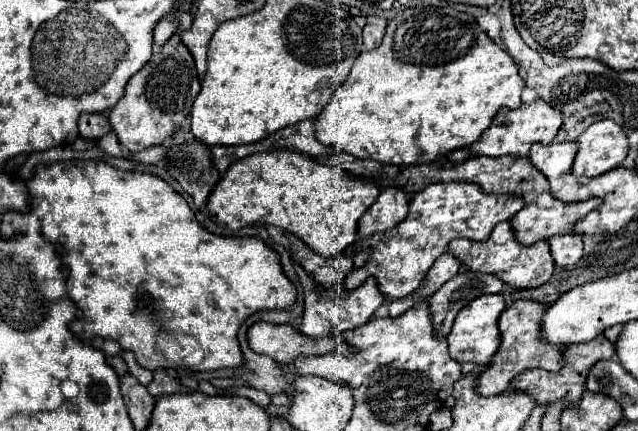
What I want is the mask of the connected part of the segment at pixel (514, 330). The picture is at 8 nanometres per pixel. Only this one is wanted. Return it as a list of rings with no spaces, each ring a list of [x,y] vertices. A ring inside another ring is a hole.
[[[515,301],[513,307],[505,309],[499,317],[499,331],[501,331],[501,347],[497,349],[495,357],[489,363],[489,369],[477,375],[477,393],[483,397],[495,395],[495,393],[505,393],[509,389],[509,383],[523,373],[525,369],[545,369],[545,371],[559,371],[561,369],[561,351],[543,345],[539,337],[539,327],[541,327],[541,317],[545,313],[545,307],[533,301]]]

